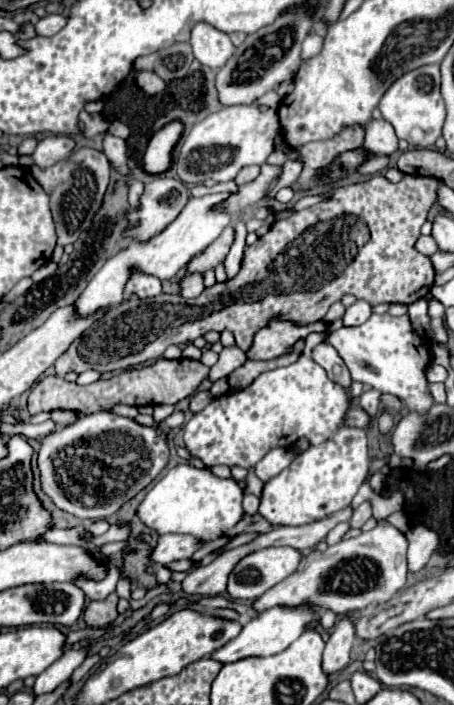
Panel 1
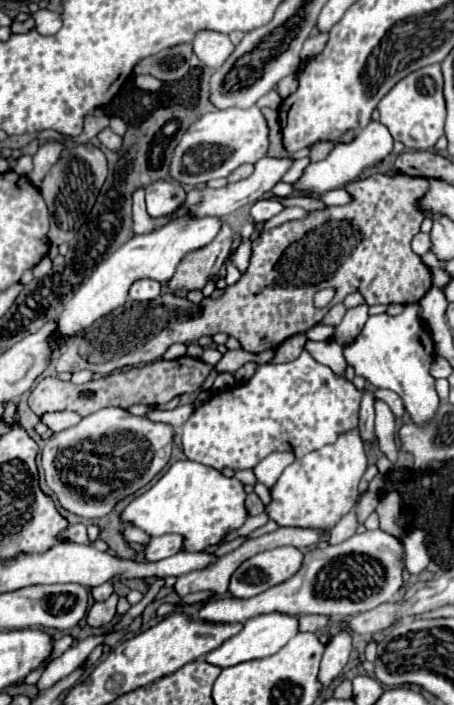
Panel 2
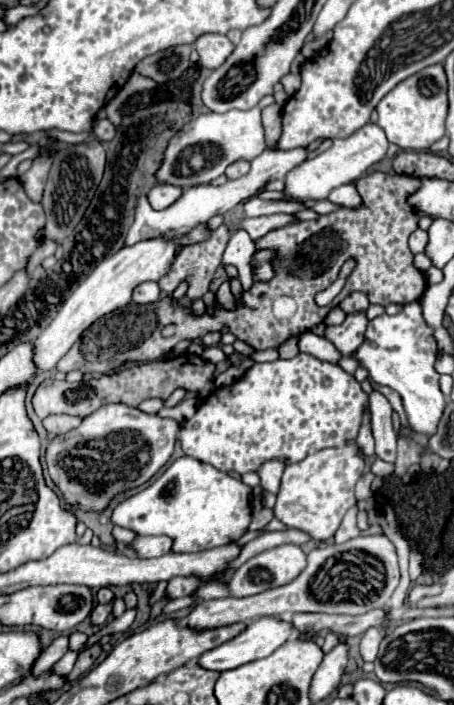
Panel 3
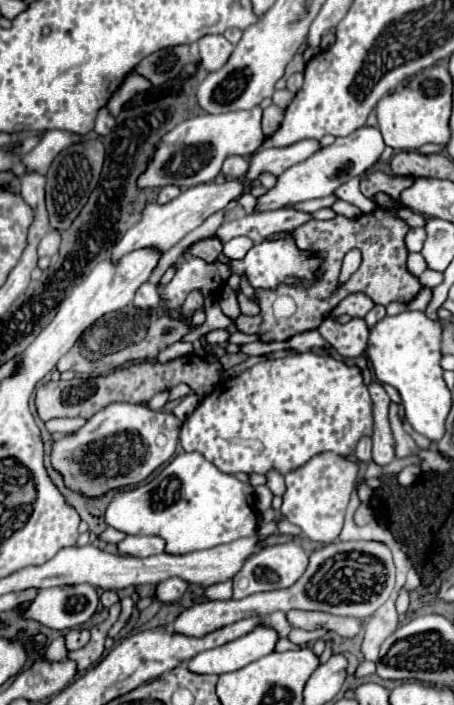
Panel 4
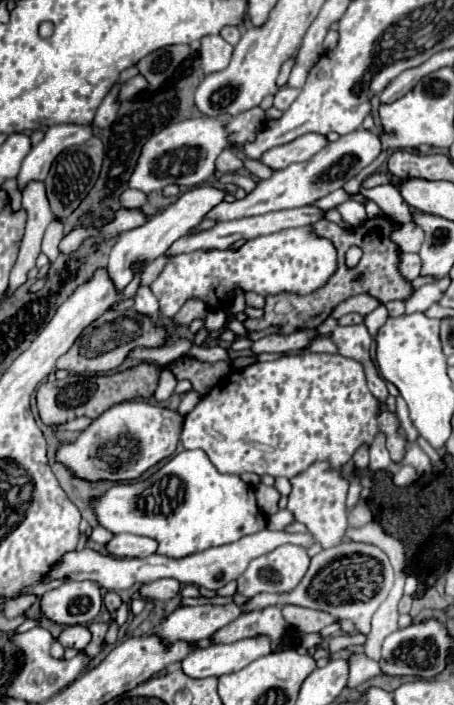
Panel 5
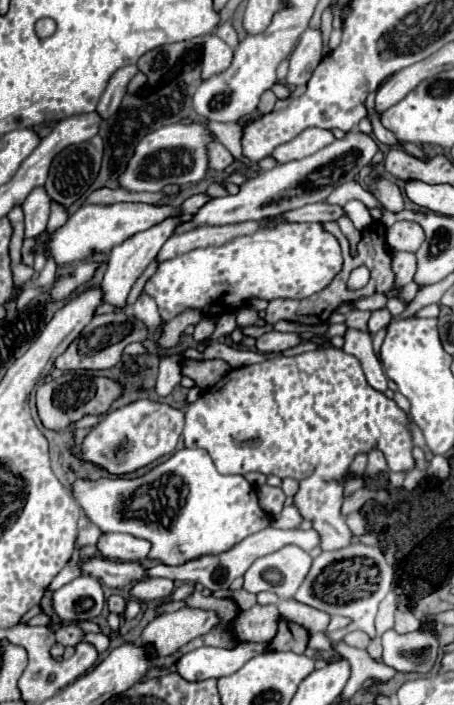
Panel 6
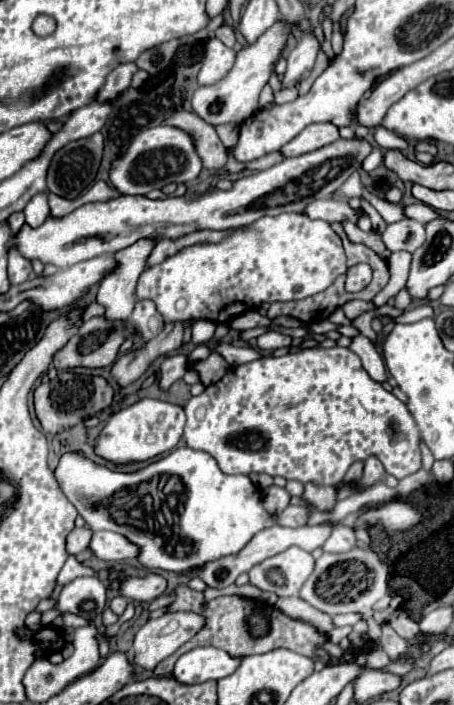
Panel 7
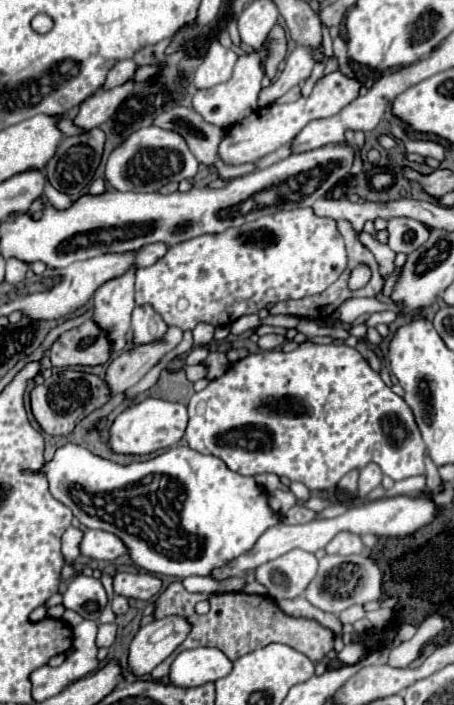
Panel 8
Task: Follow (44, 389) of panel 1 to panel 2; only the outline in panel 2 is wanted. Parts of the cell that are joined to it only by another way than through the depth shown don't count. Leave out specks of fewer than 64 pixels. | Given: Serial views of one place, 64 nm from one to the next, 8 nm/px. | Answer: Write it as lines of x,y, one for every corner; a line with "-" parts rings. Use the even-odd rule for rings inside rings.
182,356
176,360
156,360
142,368
130,368
124,372
100,376
82,386
76,386
72,382
62,382
58,378
44,378
30,392
28,406
38,416
42,416
46,412
58,412
58,410
72,410
72,412
78,412
80,416
88,416
88,414
94,414
108,406
128,408
132,404
142,404
142,402
144,404
166,404
176,396
196,392
202,386
202,382
206,380
206,376
210,374
210,370
212,370
210,364
204,364
190,356

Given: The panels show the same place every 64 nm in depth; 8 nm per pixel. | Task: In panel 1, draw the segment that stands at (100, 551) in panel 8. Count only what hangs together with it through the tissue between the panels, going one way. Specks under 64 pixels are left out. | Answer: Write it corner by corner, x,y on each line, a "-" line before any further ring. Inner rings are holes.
164,534
158,538
158,546
154,548
152,560
156,564
170,564
176,560
188,560
202,546
204,546
204,542
194,536

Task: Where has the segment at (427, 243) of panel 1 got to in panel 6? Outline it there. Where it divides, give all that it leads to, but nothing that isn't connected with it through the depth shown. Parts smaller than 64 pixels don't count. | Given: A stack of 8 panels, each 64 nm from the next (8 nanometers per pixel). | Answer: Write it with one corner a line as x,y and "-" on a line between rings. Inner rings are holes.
396,222
386,230
386,242
392,246
392,250
404,250
404,252
416,252
420,244
424,242
424,230
416,226
416,222

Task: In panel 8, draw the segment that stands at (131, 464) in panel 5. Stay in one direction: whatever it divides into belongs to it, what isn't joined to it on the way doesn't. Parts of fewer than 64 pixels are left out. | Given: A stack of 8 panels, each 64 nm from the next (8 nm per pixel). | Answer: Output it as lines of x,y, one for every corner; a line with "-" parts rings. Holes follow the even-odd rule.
148,398
142,400
140,404
134,404
120,412
116,420
110,426
108,432
108,446
114,454
136,454
136,456
146,456
162,448
176,446
186,430
188,414
186,406
180,402
166,402
160,398

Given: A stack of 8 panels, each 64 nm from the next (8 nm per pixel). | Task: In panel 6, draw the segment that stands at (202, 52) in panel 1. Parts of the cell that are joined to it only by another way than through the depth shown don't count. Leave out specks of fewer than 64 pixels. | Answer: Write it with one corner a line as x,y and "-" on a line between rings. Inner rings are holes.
216,34
206,36
204,40
204,58
202,58
202,78
210,78
212,74
218,74
226,70
232,62
234,50
222,42

